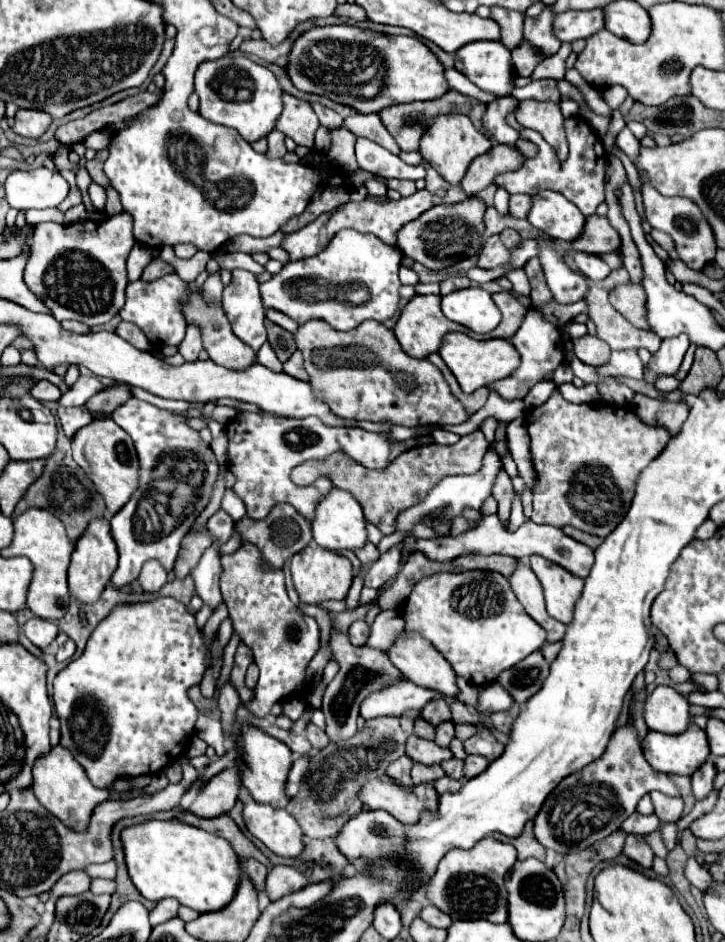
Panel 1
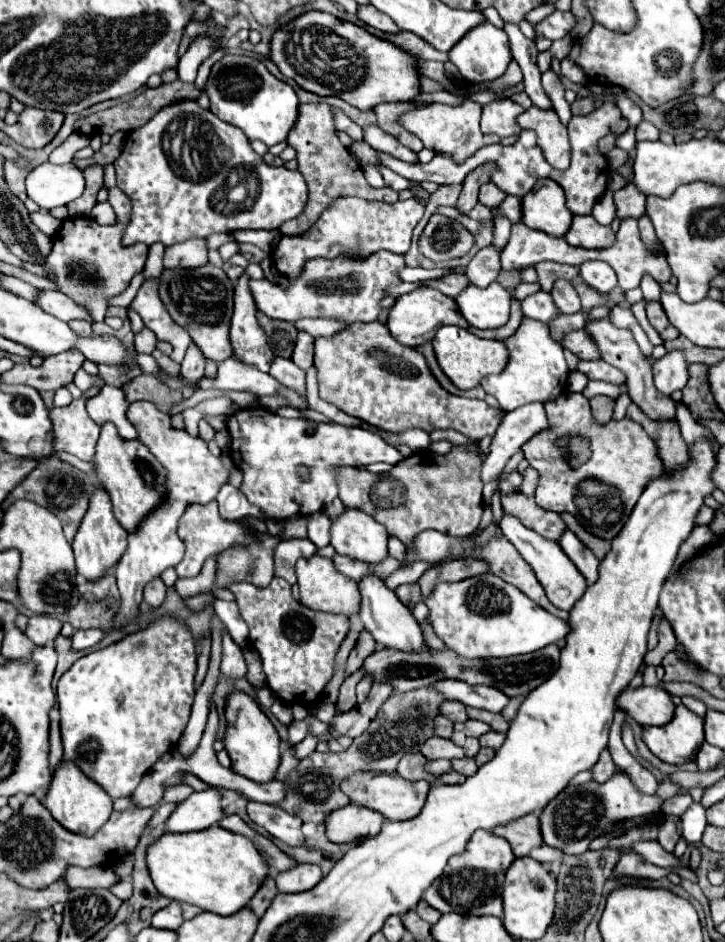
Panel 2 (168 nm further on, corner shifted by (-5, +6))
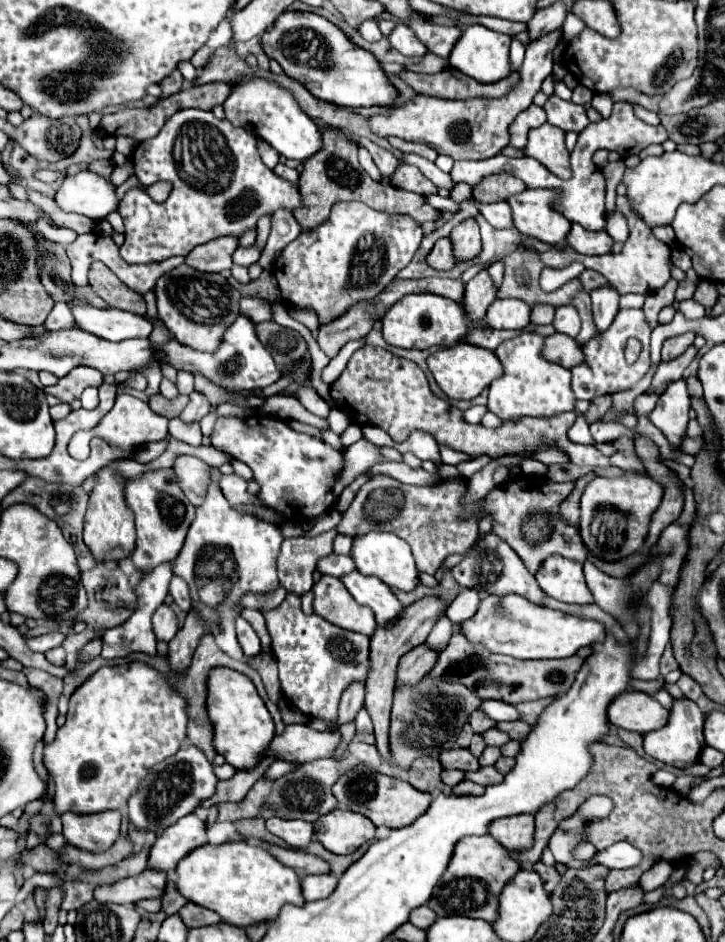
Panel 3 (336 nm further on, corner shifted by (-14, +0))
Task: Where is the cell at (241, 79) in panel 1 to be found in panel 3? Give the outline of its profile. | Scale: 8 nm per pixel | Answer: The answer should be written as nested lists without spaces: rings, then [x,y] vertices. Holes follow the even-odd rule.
[[[260,78],[238,82],[234,92],[224,102],[224,112],[226,120],[230,120],[234,126],[248,130],[256,138],[260,136],[286,158],[304,162],[306,158],[316,154],[318,148],[322,148],[322,130],[302,112],[294,96],[274,82]]]

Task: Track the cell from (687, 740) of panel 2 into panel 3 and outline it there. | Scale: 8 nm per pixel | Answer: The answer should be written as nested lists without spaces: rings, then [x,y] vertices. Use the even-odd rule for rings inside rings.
[[[678,698],[678,700],[674,700],[674,704],[670,708],[670,718],[668,718],[666,726],[644,734],[644,752],[664,764],[670,764],[676,768],[688,768],[698,762],[700,750],[704,748],[702,726],[704,726],[704,714],[696,706],[696,702],[692,702],[688,698]]]

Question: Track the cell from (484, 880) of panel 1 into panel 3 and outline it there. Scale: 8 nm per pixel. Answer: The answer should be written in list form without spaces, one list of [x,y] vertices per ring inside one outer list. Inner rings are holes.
[[[490,834],[462,838],[458,846],[454,846],[450,866],[446,868],[446,874],[442,874],[442,882],[434,886],[428,906],[438,916],[468,916],[494,922],[498,916],[498,896],[518,870],[518,864],[508,856],[506,848]]]

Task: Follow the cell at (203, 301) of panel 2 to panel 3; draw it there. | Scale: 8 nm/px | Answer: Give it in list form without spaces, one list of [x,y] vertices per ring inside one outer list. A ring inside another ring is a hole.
[[[186,264],[162,274],[154,286],[154,292],[158,302],[158,318],[162,318],[180,344],[200,352],[214,352],[218,348],[224,330],[238,318],[238,302],[242,298],[240,292],[220,274],[204,274]]]

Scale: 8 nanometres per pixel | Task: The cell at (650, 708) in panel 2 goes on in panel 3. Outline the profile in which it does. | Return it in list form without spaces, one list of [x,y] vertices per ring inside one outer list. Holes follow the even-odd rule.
[[[628,690],[616,696],[608,706],[608,722],[630,732],[652,732],[666,724],[668,710],[650,694]]]

